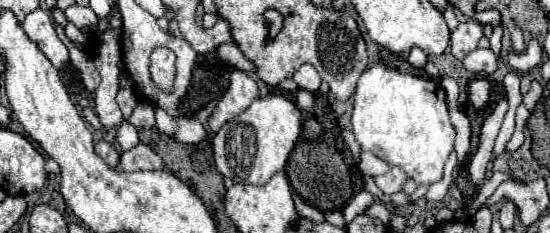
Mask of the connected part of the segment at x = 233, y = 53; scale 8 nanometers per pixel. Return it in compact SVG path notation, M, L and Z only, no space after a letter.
M225 43L225 45L221 45L221 47L217 49L217 55L219 55L221 61L225 61L227 65L237 67L237 69L241 69L241 71L245 71L245 73L255 71L253 61L247 59L245 53L243 53L237 45L229 45L229 43Z

